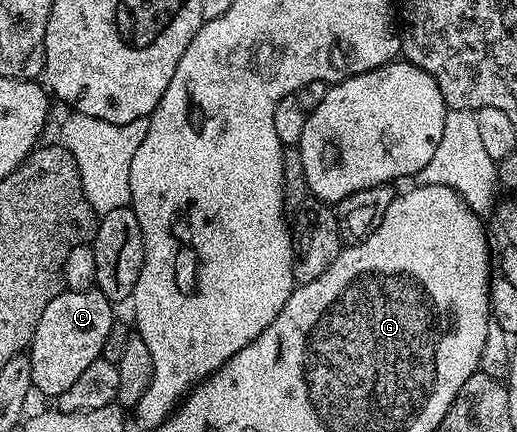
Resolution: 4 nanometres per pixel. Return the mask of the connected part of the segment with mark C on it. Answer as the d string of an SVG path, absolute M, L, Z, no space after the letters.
M97 288L76 292L66 290L48 308L44 308L44 316L40 316L40 324L36 324L34 339L30 341L28 353L32 364L32 380L34 390L37 393L47 394L50 400L57 399L58 395L68 392L76 379L87 370L88 364L92 364L97 358L101 358L104 340L108 340L108 332L116 321L115 307L106 299Z

